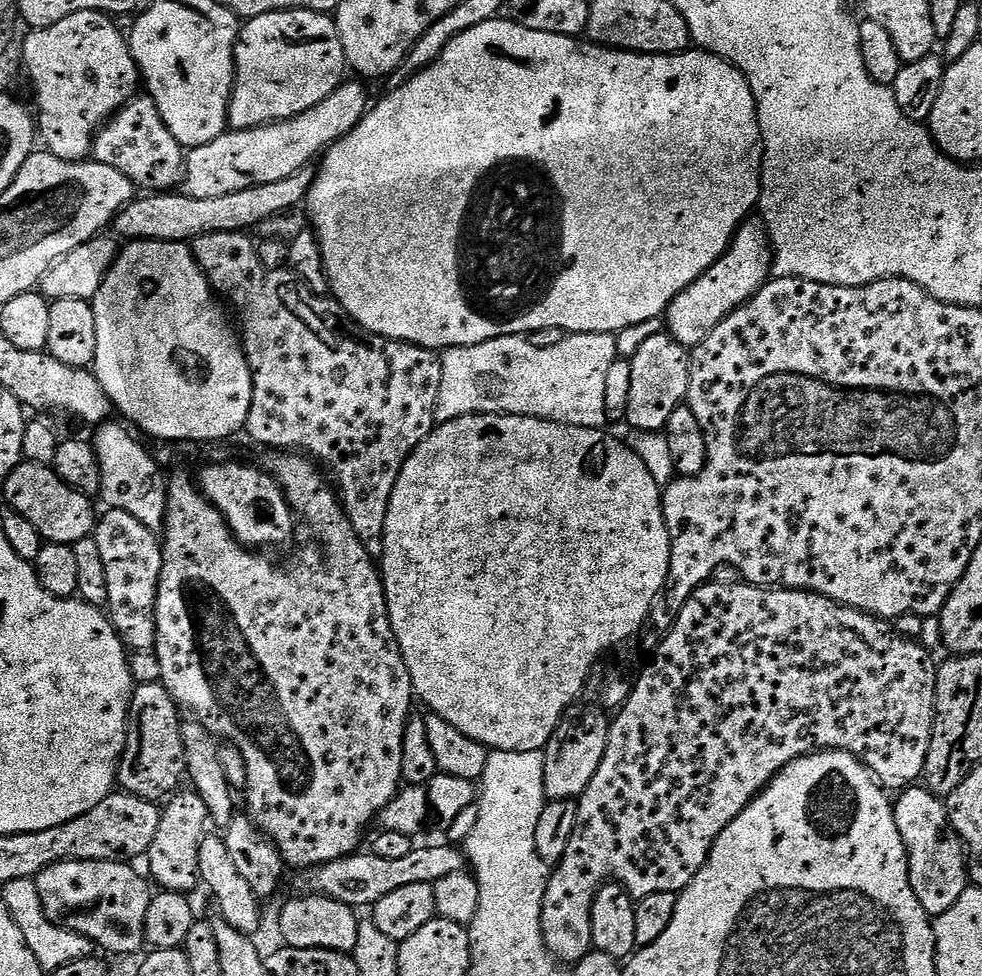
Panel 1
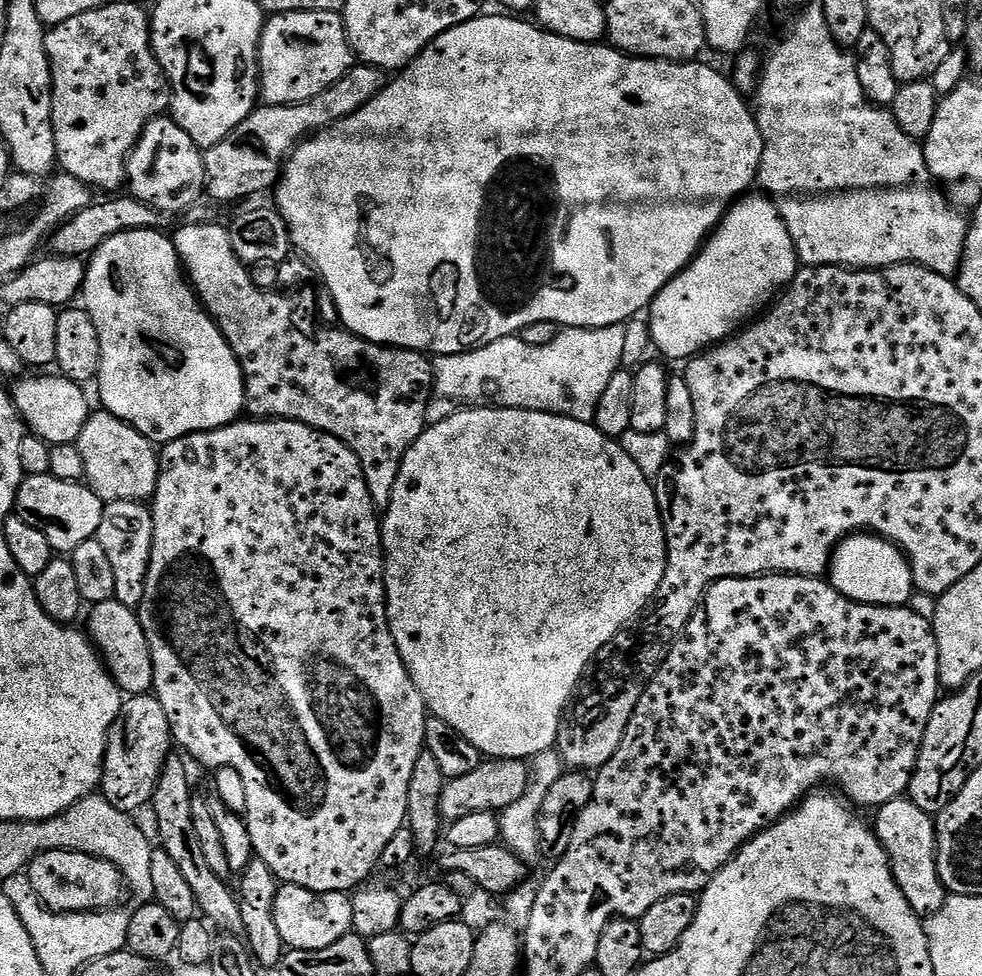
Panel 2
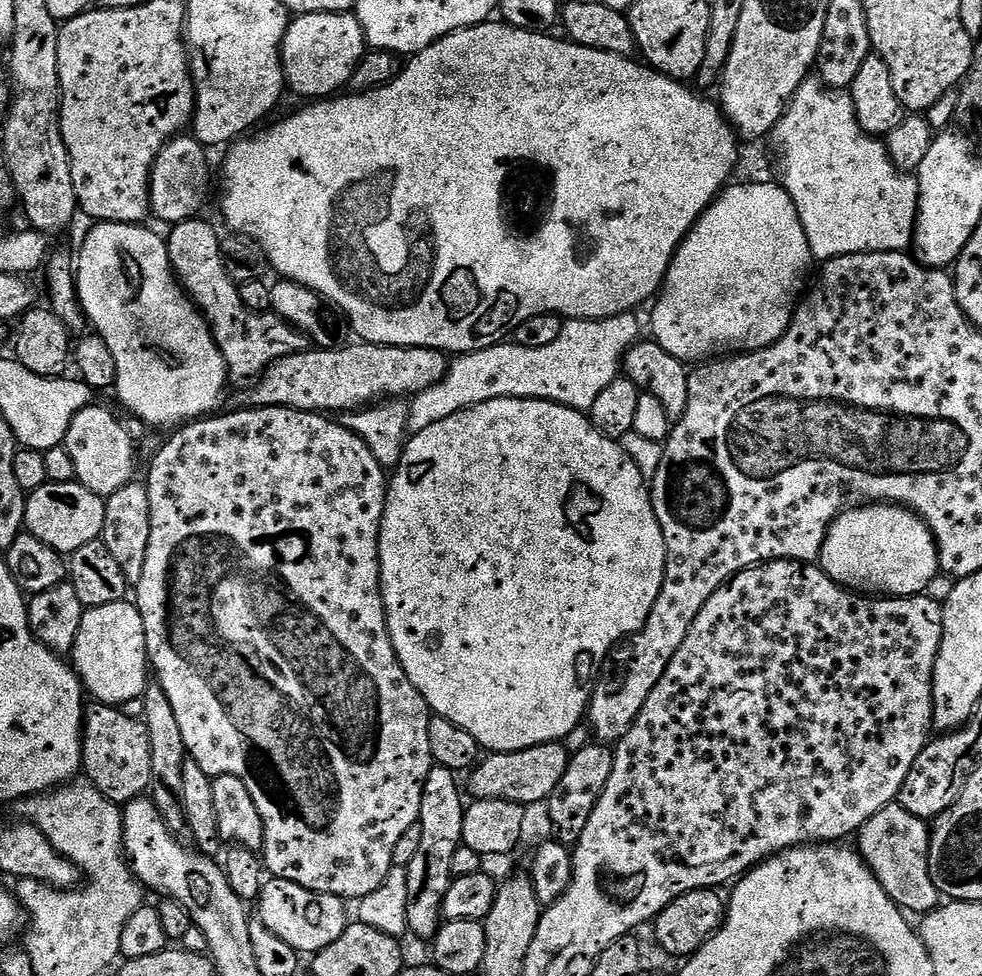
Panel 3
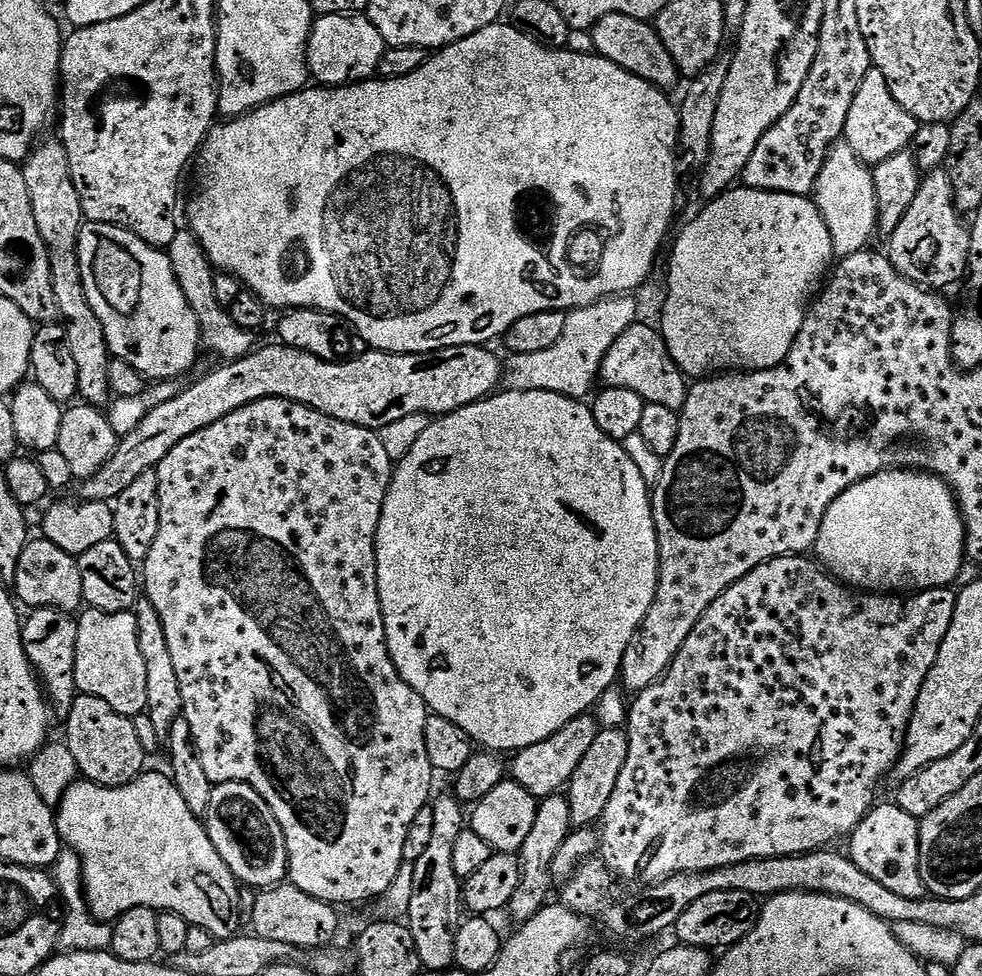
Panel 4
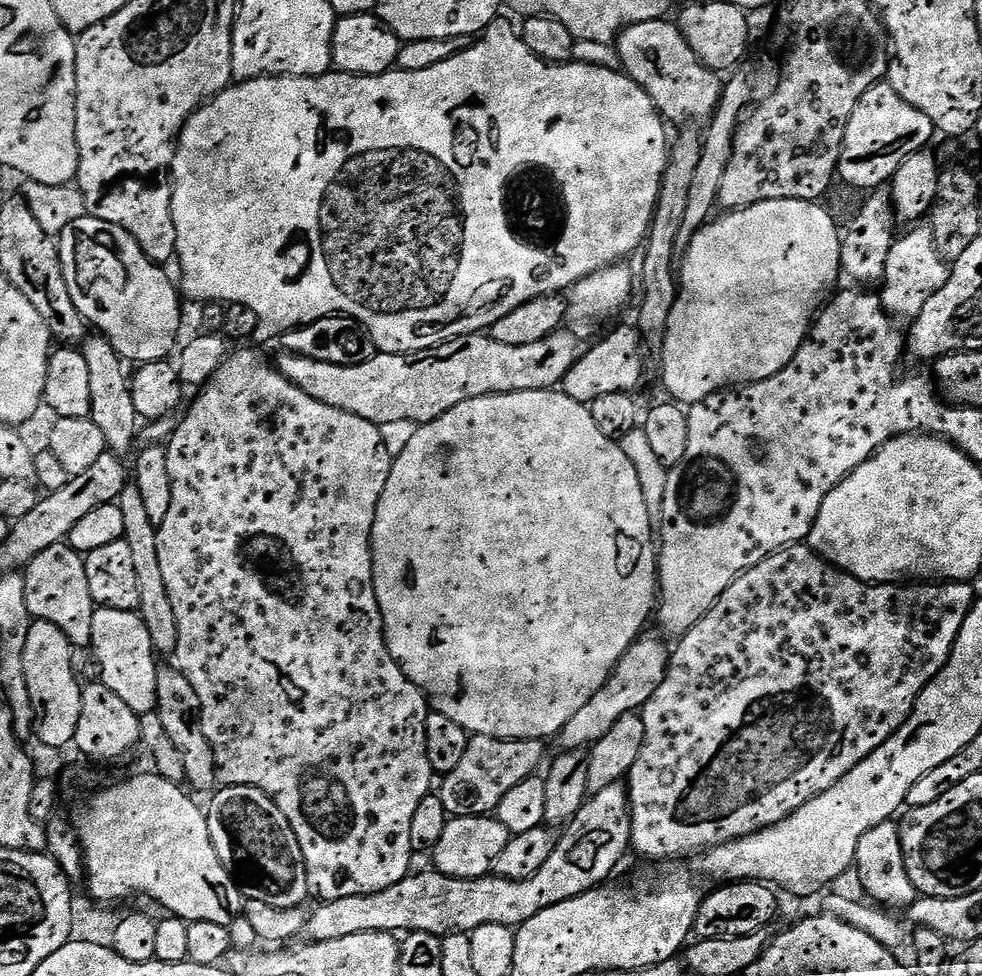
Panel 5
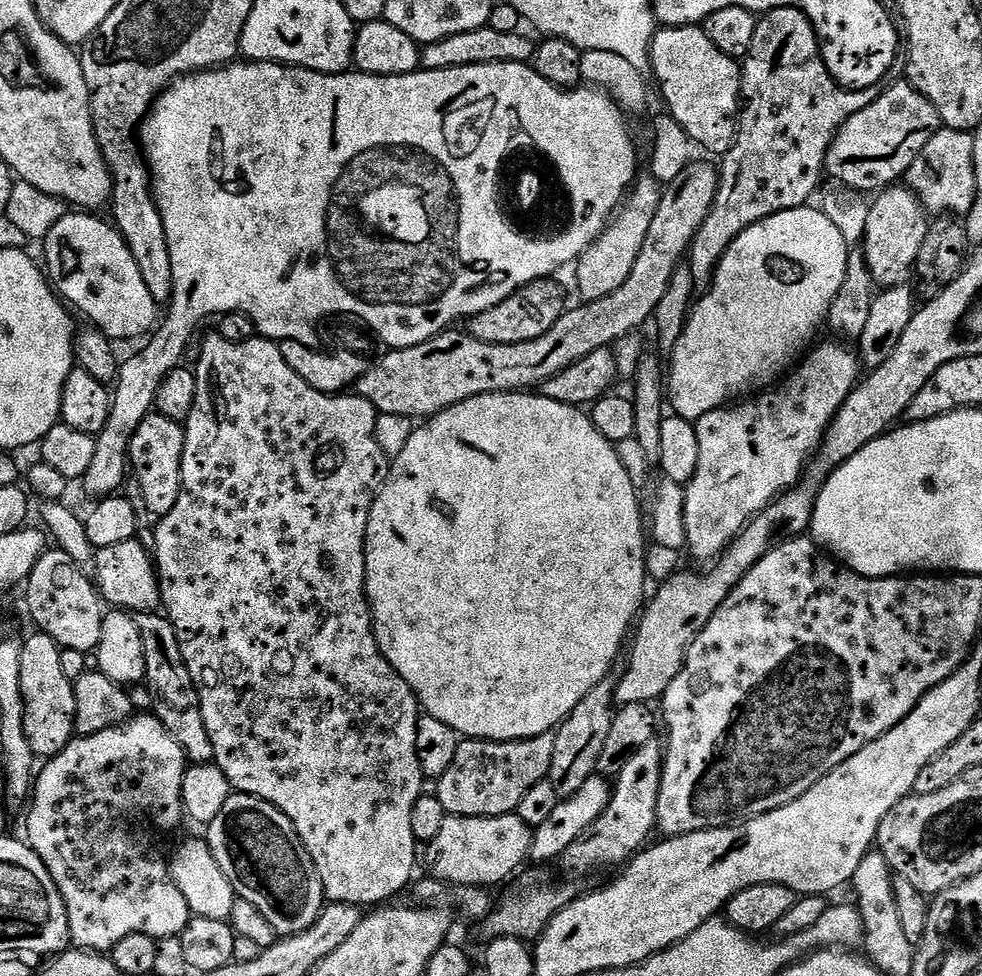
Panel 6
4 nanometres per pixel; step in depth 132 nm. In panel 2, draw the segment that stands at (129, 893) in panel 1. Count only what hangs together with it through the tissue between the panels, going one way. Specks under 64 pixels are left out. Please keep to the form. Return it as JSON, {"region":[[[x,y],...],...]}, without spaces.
{"region":[[[52,849],[40,852],[26,868],[34,891],[46,908],[56,913],[103,912],[105,908],[115,908],[121,903],[120,895],[125,895],[124,875],[110,862],[86,853]]]}

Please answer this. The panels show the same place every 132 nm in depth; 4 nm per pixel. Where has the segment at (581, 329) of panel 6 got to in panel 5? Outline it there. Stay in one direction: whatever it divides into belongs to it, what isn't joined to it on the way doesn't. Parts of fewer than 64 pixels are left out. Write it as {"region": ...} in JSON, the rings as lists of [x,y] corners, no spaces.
{"region":[[[567,330],[551,332],[546,338],[530,342],[526,346],[506,346],[506,342],[498,342],[492,339],[491,335],[477,334],[459,336],[421,352],[406,354],[380,352],[373,354],[368,360],[360,361],[359,364],[318,362],[314,358],[296,356],[292,352],[285,351],[284,356],[274,360],[274,367],[287,380],[294,382],[298,390],[306,390],[310,398],[326,402],[326,406],[334,406],[346,414],[358,414],[358,418],[366,418],[366,422],[371,424],[410,422],[419,426],[437,420],[439,416],[454,410],[454,406],[470,398],[497,396],[503,392],[543,392],[555,389],[566,378],[574,362],[584,357],[585,351],[585,345],[580,345],[579,338]]]}

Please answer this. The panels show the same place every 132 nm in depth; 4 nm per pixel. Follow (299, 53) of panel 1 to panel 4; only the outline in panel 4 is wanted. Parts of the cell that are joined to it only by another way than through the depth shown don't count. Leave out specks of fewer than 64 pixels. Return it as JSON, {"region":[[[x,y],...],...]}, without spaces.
{"region":[[[317,15],[308,39],[308,71],[317,85],[329,88],[343,88],[353,82],[370,80],[380,71],[385,47],[382,34],[378,34],[367,15]]]}

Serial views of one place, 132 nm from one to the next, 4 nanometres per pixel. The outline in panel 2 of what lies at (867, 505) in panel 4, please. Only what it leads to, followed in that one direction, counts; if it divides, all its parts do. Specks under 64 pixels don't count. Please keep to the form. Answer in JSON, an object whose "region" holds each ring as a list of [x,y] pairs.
{"region":[[[853,534],[840,541],[832,553],[830,565],[830,583],[838,589],[846,598],[850,598],[859,604],[877,604],[883,608],[899,608],[907,605],[911,596],[914,596],[912,582],[912,567],[908,564],[907,555],[891,540],[885,540],[883,536],[875,534]]]}

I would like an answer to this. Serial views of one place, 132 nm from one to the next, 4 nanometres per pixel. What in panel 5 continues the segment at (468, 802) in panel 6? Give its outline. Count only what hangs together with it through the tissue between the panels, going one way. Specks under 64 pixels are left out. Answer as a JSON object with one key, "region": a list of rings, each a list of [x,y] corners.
{"region":[[[473,735],[458,766],[446,773],[441,784],[439,781],[442,806],[446,806],[450,814],[495,813],[498,802],[502,802],[518,782],[537,775],[536,767],[545,763],[544,746],[544,740],[499,740],[493,736]]]}

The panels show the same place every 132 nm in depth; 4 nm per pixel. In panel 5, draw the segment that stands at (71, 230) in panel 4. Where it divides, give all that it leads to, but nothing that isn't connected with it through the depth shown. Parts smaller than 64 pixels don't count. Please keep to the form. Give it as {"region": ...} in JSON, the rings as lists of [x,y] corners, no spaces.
{"region":[[[99,334],[89,335],[84,343],[79,345],[79,349],[86,362],[90,419],[94,426],[98,426],[98,430],[102,430],[107,451],[114,452],[121,458],[127,457],[127,452],[131,453],[137,447],[136,436],[138,440],[138,429],[142,421],[138,410],[134,410],[130,376],[127,371],[124,373],[125,361],[114,350],[111,342]]]}

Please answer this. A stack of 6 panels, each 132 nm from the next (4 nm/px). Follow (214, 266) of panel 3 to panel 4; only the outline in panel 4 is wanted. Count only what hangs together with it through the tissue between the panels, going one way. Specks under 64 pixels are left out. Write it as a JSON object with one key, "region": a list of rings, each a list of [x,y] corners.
{"region":[[[178,230],[174,234],[174,242],[166,249],[170,258],[170,266],[174,270],[174,278],[178,278],[178,286],[182,286],[182,294],[186,294],[186,302],[190,302],[190,310],[194,310],[194,318],[198,318],[198,330],[200,331],[200,343],[208,348],[216,356],[221,356],[221,361],[241,360],[257,347],[257,333],[248,332],[238,322],[234,322],[232,315],[228,313],[218,302],[214,292],[214,280],[216,272],[208,255],[202,250],[198,238],[190,230]]]}

